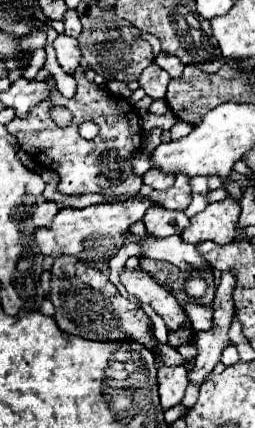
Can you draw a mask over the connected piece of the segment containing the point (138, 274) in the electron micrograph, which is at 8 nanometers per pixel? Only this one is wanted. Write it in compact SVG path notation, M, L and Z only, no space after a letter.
M122 268L120 280L134 298L150 304L164 318L168 328L180 328L188 320L176 298L164 286L160 286L148 272Z

